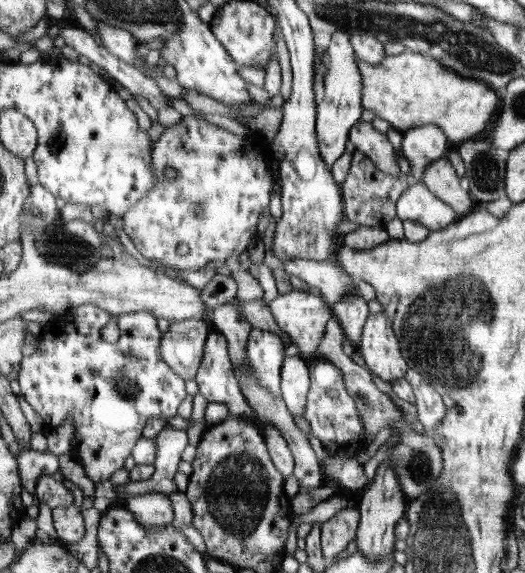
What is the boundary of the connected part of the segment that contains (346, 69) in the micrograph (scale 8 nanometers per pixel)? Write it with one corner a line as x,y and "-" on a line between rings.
337,30
331,36
331,41
326,47
329,63
327,63
327,75
324,77
325,93
323,93
323,100
316,105
316,135
319,153
329,169
345,153
347,141
349,141
348,134
355,128
364,110
362,106
364,77
358,67
356,51
353,50
349,35
350,31

